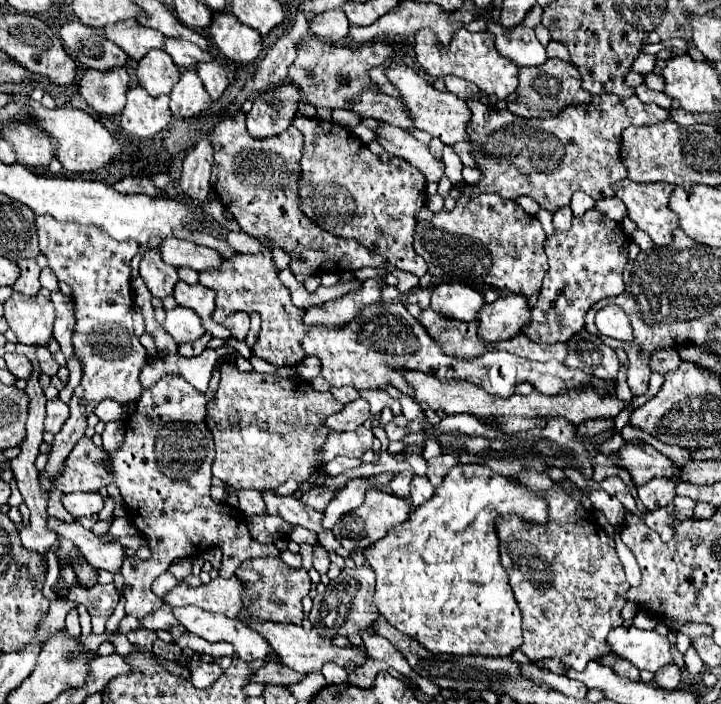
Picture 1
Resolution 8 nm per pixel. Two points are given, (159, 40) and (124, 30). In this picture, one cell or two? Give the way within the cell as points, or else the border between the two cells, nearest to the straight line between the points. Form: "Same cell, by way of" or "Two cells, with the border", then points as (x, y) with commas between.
Same cell, by way of (140, 39)

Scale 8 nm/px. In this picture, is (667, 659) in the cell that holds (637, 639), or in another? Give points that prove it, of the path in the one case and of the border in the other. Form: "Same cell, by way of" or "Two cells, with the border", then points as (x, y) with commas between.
Same cell, by way of (664, 649)

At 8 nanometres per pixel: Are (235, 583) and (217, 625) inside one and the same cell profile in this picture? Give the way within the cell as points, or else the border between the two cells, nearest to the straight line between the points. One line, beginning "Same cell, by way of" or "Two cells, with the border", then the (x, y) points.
Two cells, with the border (174, 608), (184, 606), (195, 606), (200, 607), (201, 609), (203, 609), (203, 611), (208, 611), (209, 613), (221, 614), (231, 619), (238, 618)

